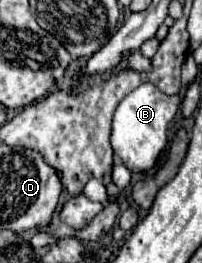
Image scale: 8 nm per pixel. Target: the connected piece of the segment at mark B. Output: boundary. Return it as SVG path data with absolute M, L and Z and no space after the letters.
M146 82L140 84L138 88L134 88L116 108L114 112L114 120L112 120L112 148L114 154L118 154L122 158L122 162L132 170L132 172L148 172L158 156L162 154L162 150L168 144L168 136L166 136L166 128L168 122L174 118L176 110L180 106L180 96L168 96L162 94L154 84Z

